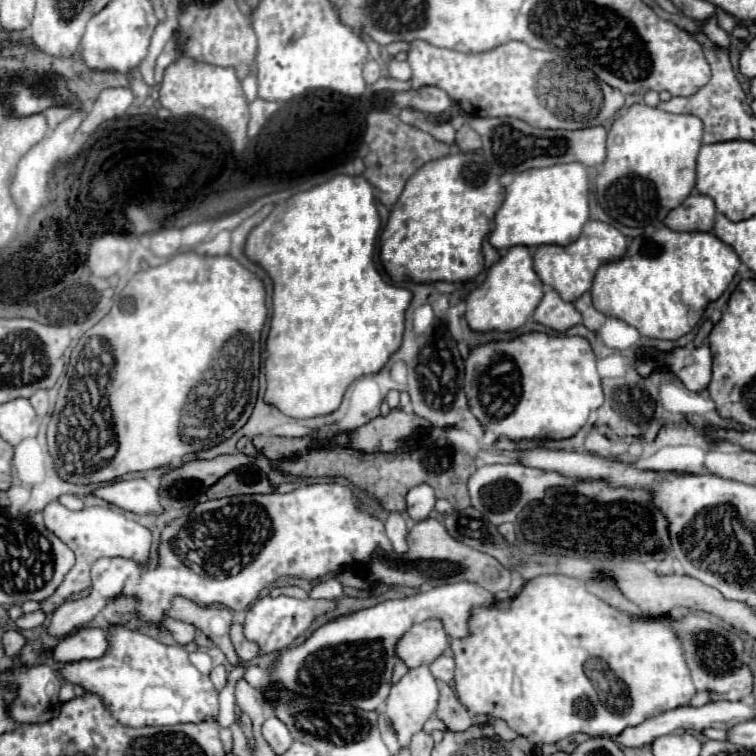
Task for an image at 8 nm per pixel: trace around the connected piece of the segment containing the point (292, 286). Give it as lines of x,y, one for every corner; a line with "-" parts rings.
338,175
332,177
330,181
310,189
310,191
302,191
296,193
294,197
290,197
286,203
280,203
272,209
272,213
258,225
252,229
252,233
248,235
246,241
246,255
252,261
258,261
268,275
274,281
274,315
270,321
270,333
266,339
266,351
268,351
268,359
264,363
264,369
268,369
268,387
266,387
266,395
264,401
274,405
276,409
280,409
284,415
294,417
294,419
308,419
308,417
318,417
318,415
328,415
332,411
336,411
340,407
342,395
344,391
362,375
372,375
378,373
384,363
388,361
388,357
400,347
402,343
402,335
404,335
404,315
406,309
412,301
412,293
404,287
396,287
392,283
386,283
380,275
380,271
374,265
374,243
378,237
378,229
380,229
380,217
378,217
378,209
376,209
376,201
374,201
374,187
362,177
350,177
350,175

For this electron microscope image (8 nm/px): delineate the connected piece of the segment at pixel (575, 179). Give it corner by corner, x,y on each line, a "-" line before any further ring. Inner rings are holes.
566,163
552,165
542,169
528,169
526,173
518,173
516,179
506,187
504,205
498,209
494,219
494,229
490,233
490,243
496,249
508,249
514,245
568,245
576,241
582,233
584,223
588,221
588,173
582,163

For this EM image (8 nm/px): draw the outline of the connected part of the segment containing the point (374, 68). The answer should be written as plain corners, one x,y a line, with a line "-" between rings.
368,61
368,63
364,65
364,79
366,79
366,83
378,81
380,75
382,75
382,71
380,71
380,65
378,65
376,61

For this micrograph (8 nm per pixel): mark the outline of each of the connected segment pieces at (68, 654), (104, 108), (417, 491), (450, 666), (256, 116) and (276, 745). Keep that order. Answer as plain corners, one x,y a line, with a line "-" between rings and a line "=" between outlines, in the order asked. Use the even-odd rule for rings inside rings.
80,629
72,635
62,637
50,651
54,661
68,663
80,659
96,659
102,657
108,647
104,629
=
108,87
104,89
98,99
94,101
90,113
86,115
86,119
80,125
82,133
94,133
94,129
108,119
116,119
116,117
124,117
128,107
132,105
134,95
130,89
126,87
=
416,485
406,493
406,511
414,521
428,519
430,511
434,509
434,503
436,503
436,497
430,485
=
440,655
436,661
430,663
430,671
436,679
450,683
454,679
454,659
450,655
=
256,99
250,103
250,137
256,137
264,123
280,109
280,103
=
268,717
262,723
262,735
268,741
268,745
274,749
276,755
282,755
294,741
290,731
286,729
286,725
282,721
278,721
276,717

